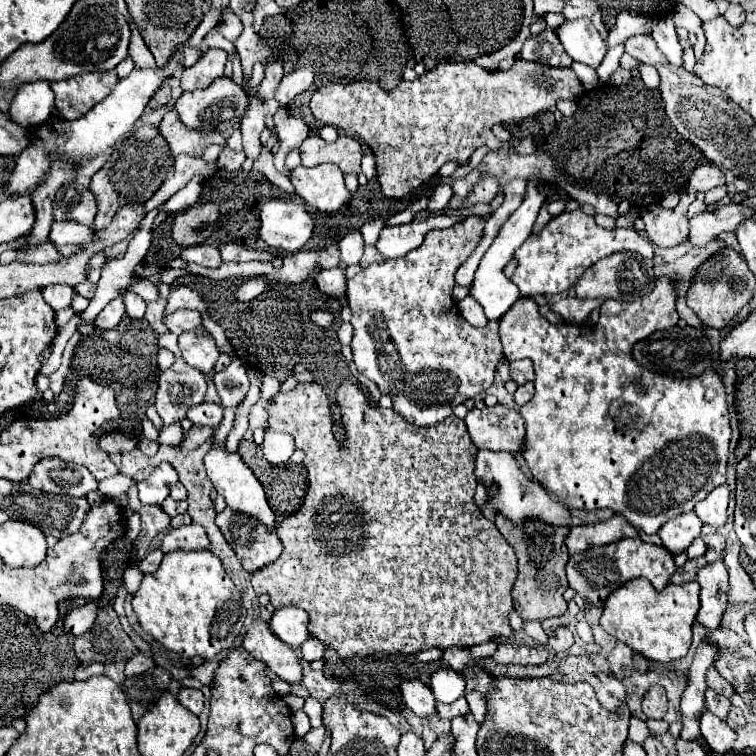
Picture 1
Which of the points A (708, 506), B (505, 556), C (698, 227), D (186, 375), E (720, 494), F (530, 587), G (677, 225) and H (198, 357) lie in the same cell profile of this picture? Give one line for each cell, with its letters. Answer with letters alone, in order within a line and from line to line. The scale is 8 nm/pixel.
A E
B
C
D
F
G
H

